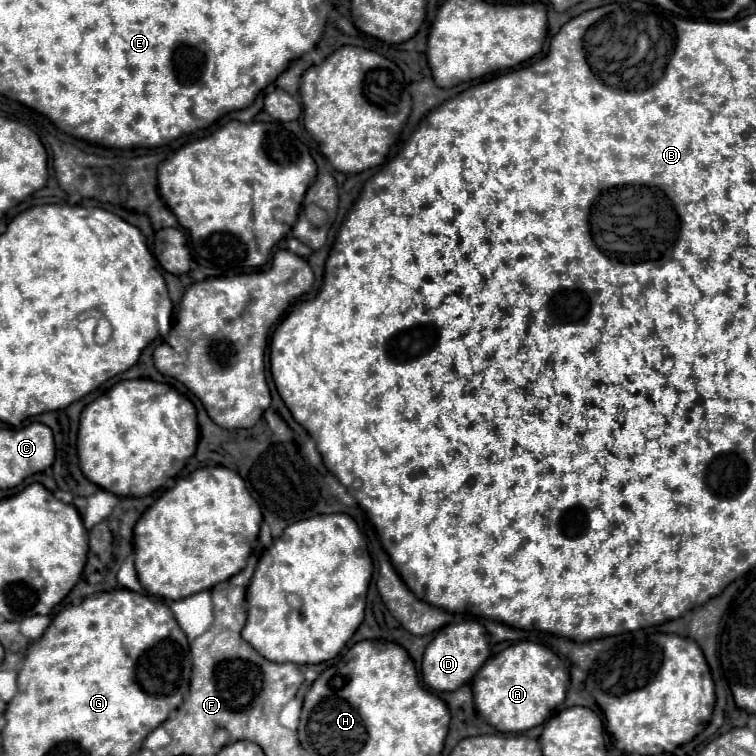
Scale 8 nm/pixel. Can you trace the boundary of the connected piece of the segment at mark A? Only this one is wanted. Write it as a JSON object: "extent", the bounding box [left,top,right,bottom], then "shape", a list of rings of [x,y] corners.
{"extent":[472,642,570,732],"shape":[[[518,642],[492,656],[472,680],[478,714],[500,732],[526,732],[544,724],[566,698],[570,676],[556,652],[544,644]]]}

